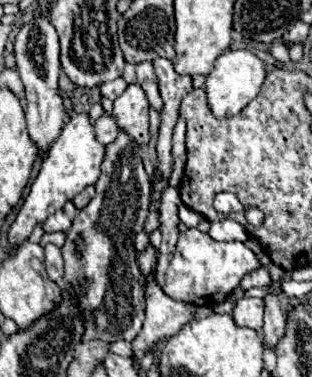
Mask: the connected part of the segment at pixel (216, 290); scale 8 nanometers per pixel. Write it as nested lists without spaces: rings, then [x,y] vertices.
[[[189,227],[187,231],[179,233],[177,249],[169,263],[163,291],[177,301],[213,307],[225,301],[231,295],[231,291],[239,287],[241,279],[259,267],[261,263],[255,257],[255,253],[247,249],[241,241],[219,243],[219,241],[213,241],[207,233],[201,233],[199,229]]]

